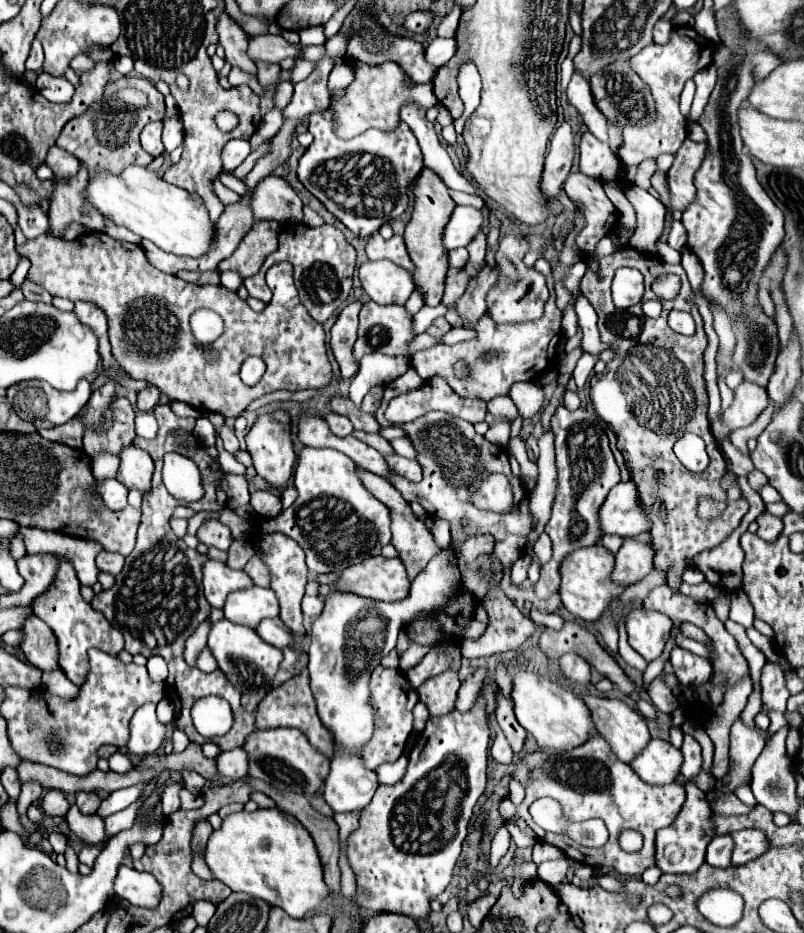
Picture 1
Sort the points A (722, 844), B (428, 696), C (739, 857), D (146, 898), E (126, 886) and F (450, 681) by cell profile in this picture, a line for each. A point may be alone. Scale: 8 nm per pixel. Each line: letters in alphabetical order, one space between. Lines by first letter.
A
B F
C
D E

